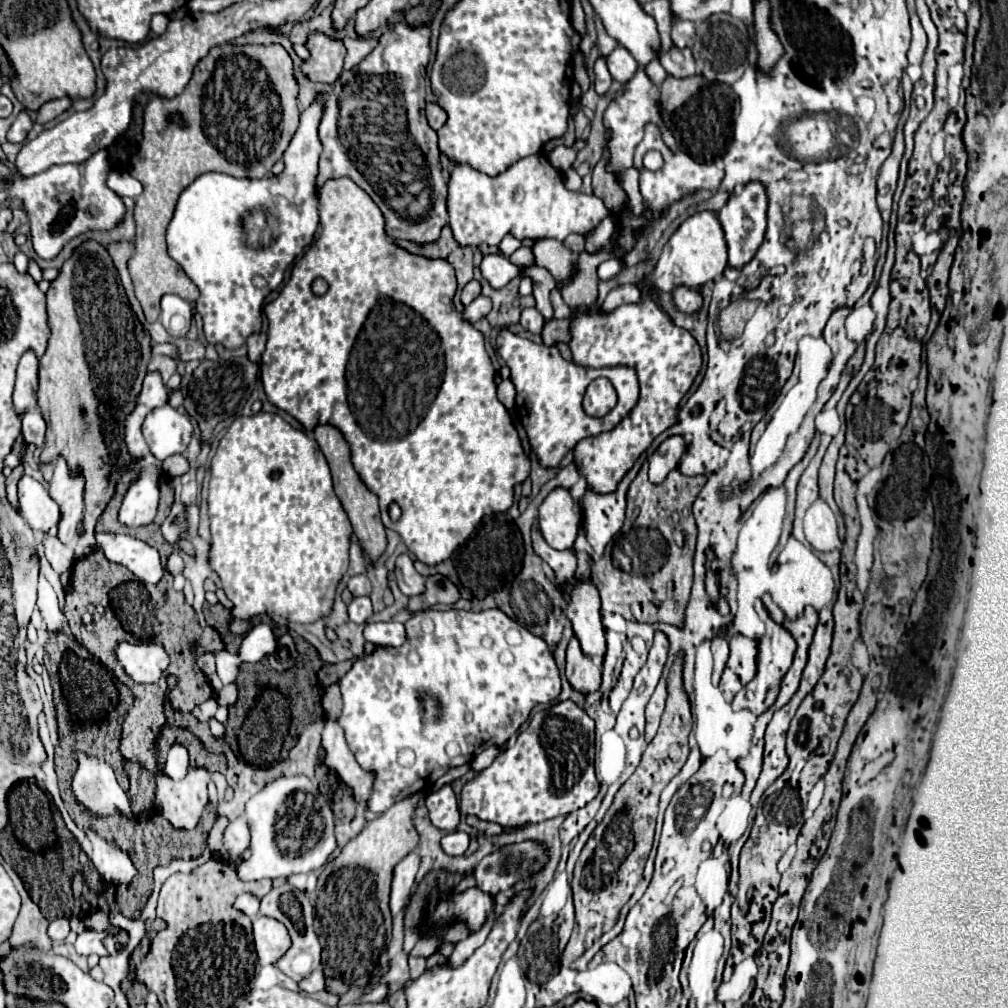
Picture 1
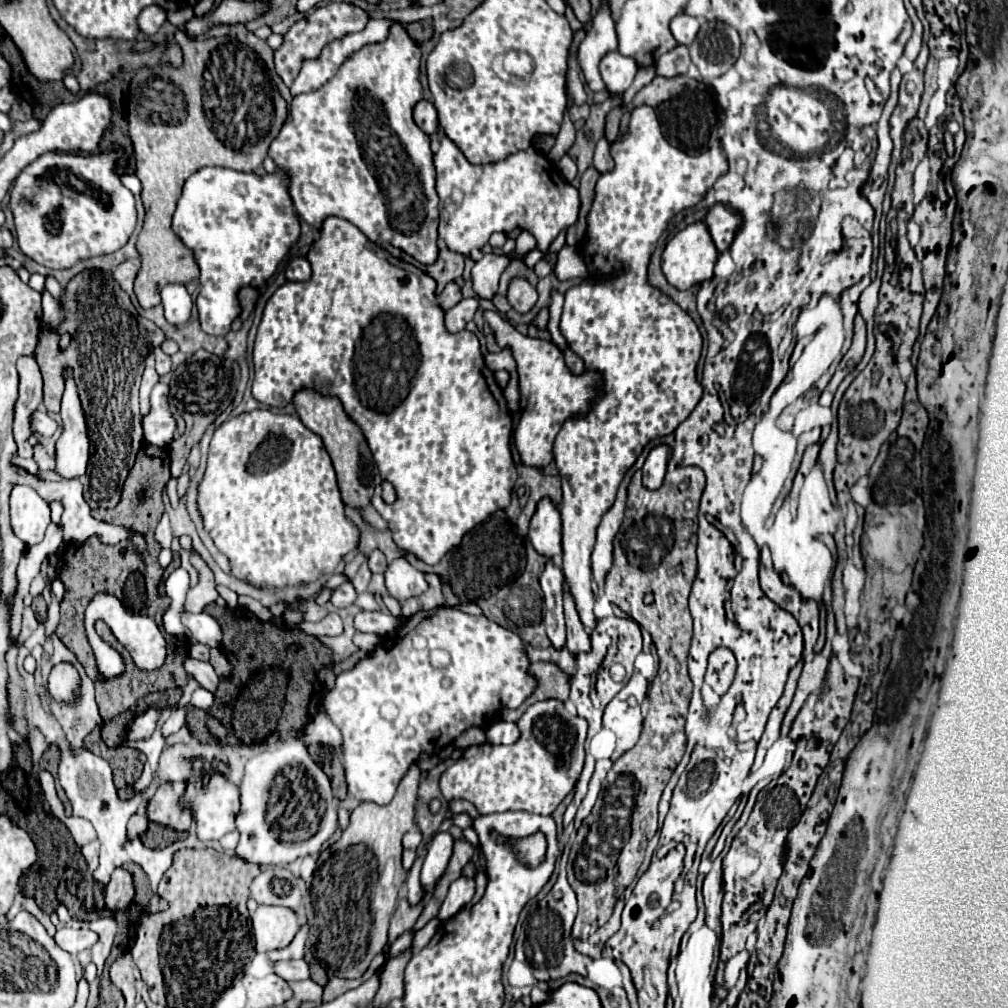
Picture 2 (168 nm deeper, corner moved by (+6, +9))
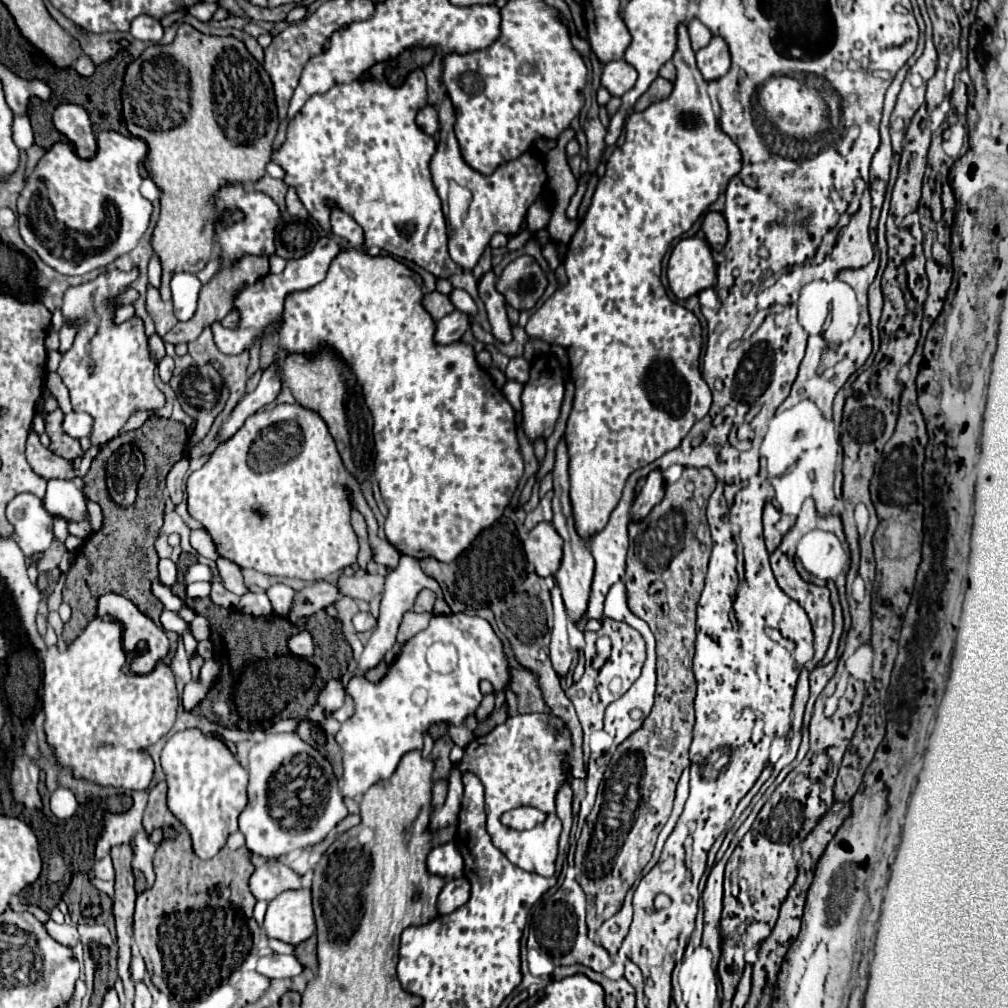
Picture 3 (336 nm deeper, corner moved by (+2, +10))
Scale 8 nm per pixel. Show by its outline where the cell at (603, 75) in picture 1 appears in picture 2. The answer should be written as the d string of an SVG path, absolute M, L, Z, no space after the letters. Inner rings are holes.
M602 7L594 17L592 17L592 29L586 33L586 39L580 43L578 51L578 63L584 71L588 87L596 93L604 89L604 81L598 71L600 59L608 53L618 49L618 39L614 31L614 21L610 17L610 9Z

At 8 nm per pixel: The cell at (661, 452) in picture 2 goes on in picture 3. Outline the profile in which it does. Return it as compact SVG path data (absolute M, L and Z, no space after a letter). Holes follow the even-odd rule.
M652 470L642 492L636 496L634 504L632 504L632 522L644 522L646 516L650 514L650 510L662 502L662 496L664 496L664 484L662 484L662 478L660 478L660 470Z

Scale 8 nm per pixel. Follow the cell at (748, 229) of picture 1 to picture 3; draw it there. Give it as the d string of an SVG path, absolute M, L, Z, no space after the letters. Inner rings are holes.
M708 212L704 216L702 222L702 232L704 232L704 240L708 242L710 250L720 252L728 240L728 228L726 228L726 220L720 212Z

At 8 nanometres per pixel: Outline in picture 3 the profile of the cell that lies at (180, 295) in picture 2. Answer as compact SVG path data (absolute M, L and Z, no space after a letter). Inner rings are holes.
M178 272L172 278L172 302L178 320L190 320L196 312L196 300L202 284L192 272Z

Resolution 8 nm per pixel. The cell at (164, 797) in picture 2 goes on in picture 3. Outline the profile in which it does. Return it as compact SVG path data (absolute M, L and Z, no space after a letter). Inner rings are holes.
M160 782L160 784L156 784L156 786L150 790L150 800L148 800L148 806L146 806L146 812L144 812L144 830L146 830L146 834L150 834L154 828L164 828L164 826L172 826L172 828L176 830L176 838L170 838L170 840L164 838L164 840L158 844L158 848L156 848L156 854L154 854L156 882L154 882L152 888L148 888L148 890L144 890L142 894L138 894L138 900L136 900L136 914L134 914L134 938L136 938L136 942L138 942L140 954L142 954L144 962L146 962L146 968L148 968L148 974L150 974L154 986L156 986L160 992L164 992L166 996L170 996L170 998L174 996L174 1000L182 1002L184 996L186 996L186 1000L196 1000L196 998L202 998L202 996L210 994L216 986L220 986L220 984L230 976L230 972L234 972L236 968L240 968L242 962L244 962L244 958L250 954L250 950L252 950L252 930L254 930L254 926L256 926L256 924L254 924L254 918L252 918L252 910L254 910L256 898L254 898L252 892L248 890L248 878L250 878L250 874L254 872L254 866L252 866L252 860L250 860L252 852L250 852L246 846L242 846L242 848L238 848L238 850L222 848L212 860L202 860L202 858L198 858L198 856L194 854L194 850L192 850L191 838L188 836L186 828L178 822L178 818L176 818L176 816L168 810L168 806L166 806L166 782Z

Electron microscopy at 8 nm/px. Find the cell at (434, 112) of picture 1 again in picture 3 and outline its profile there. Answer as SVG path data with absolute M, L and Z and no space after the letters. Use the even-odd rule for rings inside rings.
M426 106L418 112L416 116L416 124L418 128L422 128L422 132L426 132L428 136L434 136L434 132L438 130L438 112L434 106Z

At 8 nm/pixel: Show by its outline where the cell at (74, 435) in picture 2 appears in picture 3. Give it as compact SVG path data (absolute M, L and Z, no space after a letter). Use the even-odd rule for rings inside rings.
M136 266L130 272L112 268L86 284L70 286L64 294L64 320L66 324L76 326L78 332L74 346L60 360L58 374L70 390L74 412L88 412L94 418L94 430L90 436L94 446L116 436L132 414L158 410L166 404L166 396L154 384L156 360L148 350L144 322L136 316L122 324L114 322L114 310L118 308L114 298L126 292L136 278Z

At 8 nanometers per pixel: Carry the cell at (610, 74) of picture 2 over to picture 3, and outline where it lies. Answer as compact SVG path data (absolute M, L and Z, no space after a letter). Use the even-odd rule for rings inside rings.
M614 60L608 62L604 66L602 72L602 86L612 94L612 96L622 96L624 92L628 92L636 82L636 72L630 64L626 64L624 60Z

